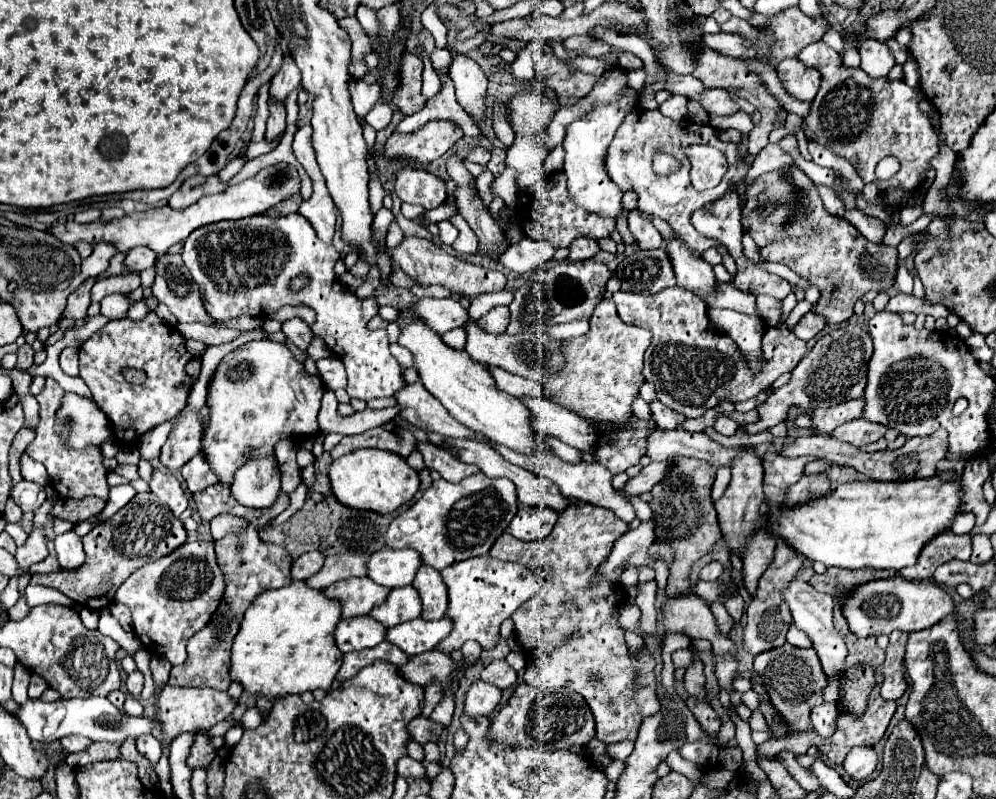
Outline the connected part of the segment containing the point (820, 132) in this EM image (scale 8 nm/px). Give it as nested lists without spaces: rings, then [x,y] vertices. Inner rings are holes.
[[[814,42],[814,44],[806,46],[798,54],[798,60],[810,68],[816,68],[822,76],[822,90],[818,90],[818,96],[814,98],[814,102],[810,106],[810,114],[808,114],[808,118],[804,118],[804,124],[808,126],[808,130],[814,132],[814,140],[818,144],[824,144],[832,152],[848,158],[858,168],[860,178],[864,182],[876,182],[882,186],[880,190],[886,190],[888,186],[902,186],[906,192],[916,192],[914,188],[922,184],[922,174],[930,168],[928,160],[932,156],[936,156],[936,152],[938,152],[938,136],[932,130],[930,120],[918,110],[920,90],[910,88],[902,80],[890,82],[888,78],[870,78],[860,68],[856,68],[856,70],[846,68],[844,64],[840,64],[838,54],[824,42]],[[884,156],[896,156],[900,160],[900,170],[890,180],[878,182],[874,176],[874,170],[876,170],[876,164]]]

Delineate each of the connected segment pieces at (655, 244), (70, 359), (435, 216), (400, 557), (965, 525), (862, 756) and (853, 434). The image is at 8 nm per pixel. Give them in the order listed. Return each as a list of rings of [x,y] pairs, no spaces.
[[[632,210],[628,216],[628,228],[636,238],[636,244],[640,250],[654,250],[662,246],[660,232],[646,220],[638,210]]]
[[[64,348],[60,354],[60,368],[68,376],[78,376],[78,348]]]
[[[452,202],[452,204],[442,204],[442,206],[434,208],[434,210],[428,210],[428,212],[424,214],[424,220],[426,220],[426,222],[442,222],[442,220],[450,220],[450,218],[456,216],[456,214],[458,214],[458,208],[456,208],[456,204]]]
[[[382,548],[366,562],[366,576],[384,588],[408,586],[418,570],[418,552],[412,550],[390,550]]]
[[[971,512],[960,514],[952,525],[952,531],[963,535],[969,533],[975,526],[974,514]]]
[[[852,748],[844,760],[844,770],[850,778],[854,780],[866,780],[874,768],[876,768],[876,762],[878,762],[878,756],[874,752],[874,748]]]
[[[858,418],[858,420],[850,420],[846,424],[840,424],[830,436],[836,438],[836,440],[842,440],[842,442],[848,442],[852,446],[862,448],[862,446],[882,438],[886,430],[888,428],[882,426],[882,424],[874,424],[874,422],[868,422],[864,418]]]

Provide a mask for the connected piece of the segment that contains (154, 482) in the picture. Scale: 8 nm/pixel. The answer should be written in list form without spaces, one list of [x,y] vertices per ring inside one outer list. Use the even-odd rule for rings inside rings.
[[[154,470],[152,480],[150,480],[150,488],[174,512],[174,516],[180,516],[188,508],[188,498],[186,498],[186,494],[174,474]]]

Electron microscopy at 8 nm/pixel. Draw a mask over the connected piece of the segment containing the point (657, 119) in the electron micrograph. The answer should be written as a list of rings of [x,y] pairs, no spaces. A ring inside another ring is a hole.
[[[646,110],[646,112],[628,114],[626,120],[620,124],[620,128],[610,144],[608,156],[606,156],[606,170],[608,170],[610,178],[620,186],[622,192],[634,190],[640,196],[642,212],[648,212],[652,216],[666,220],[672,226],[672,230],[676,232],[676,236],[688,244],[688,248],[692,248],[694,252],[704,252],[708,248],[718,248],[720,242],[708,240],[706,236],[698,234],[694,230],[694,226],[690,224],[690,216],[696,208],[702,208],[702,204],[714,202],[714,200],[722,198],[726,192],[736,190],[738,182],[746,184],[746,174],[754,162],[754,156],[746,152],[746,156],[738,160],[738,154],[740,154],[738,146],[732,142],[720,142],[716,128],[712,128],[710,124],[696,124],[692,120],[672,120],[672,118],[664,116],[660,110]],[[670,142],[700,142],[700,144],[714,146],[722,152],[728,152],[728,164],[730,164],[728,176],[722,180],[720,186],[716,186],[712,190],[698,192],[690,184],[690,176],[686,174],[686,160],[682,156],[680,156],[680,168],[676,172],[672,172],[670,176],[658,176],[652,168],[654,150],[664,150],[666,154],[670,154]]]

